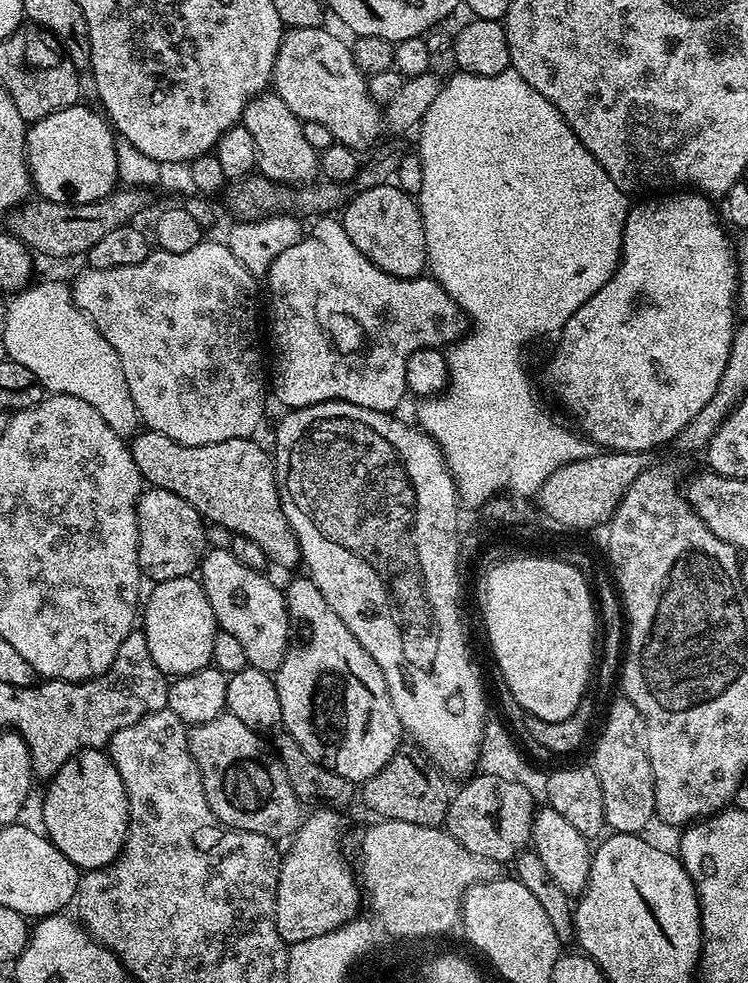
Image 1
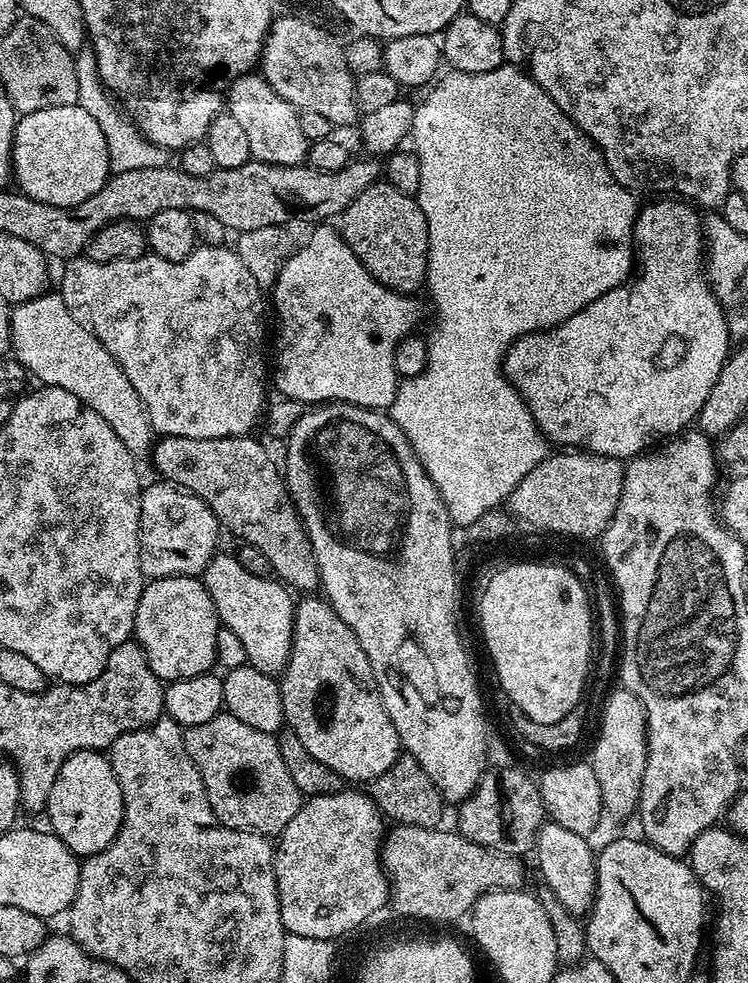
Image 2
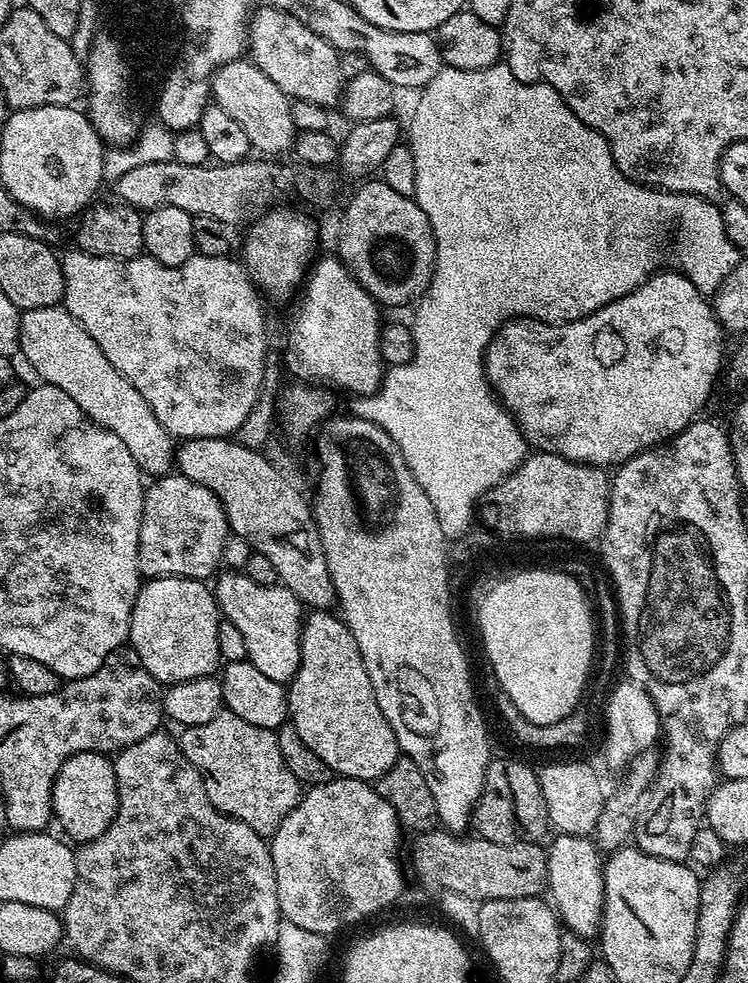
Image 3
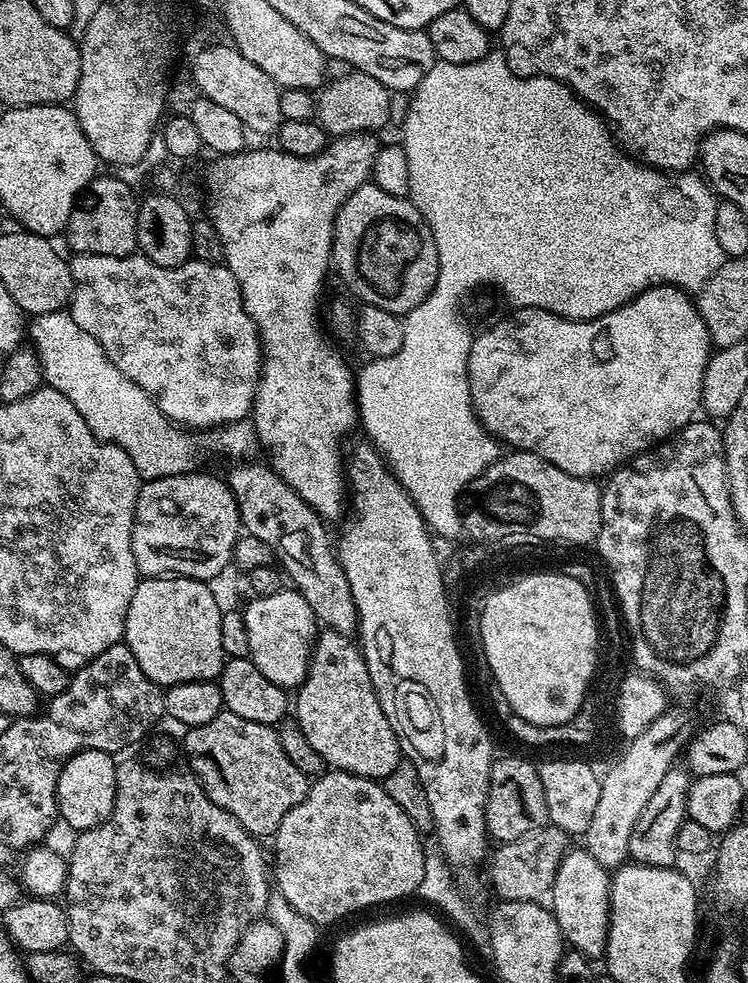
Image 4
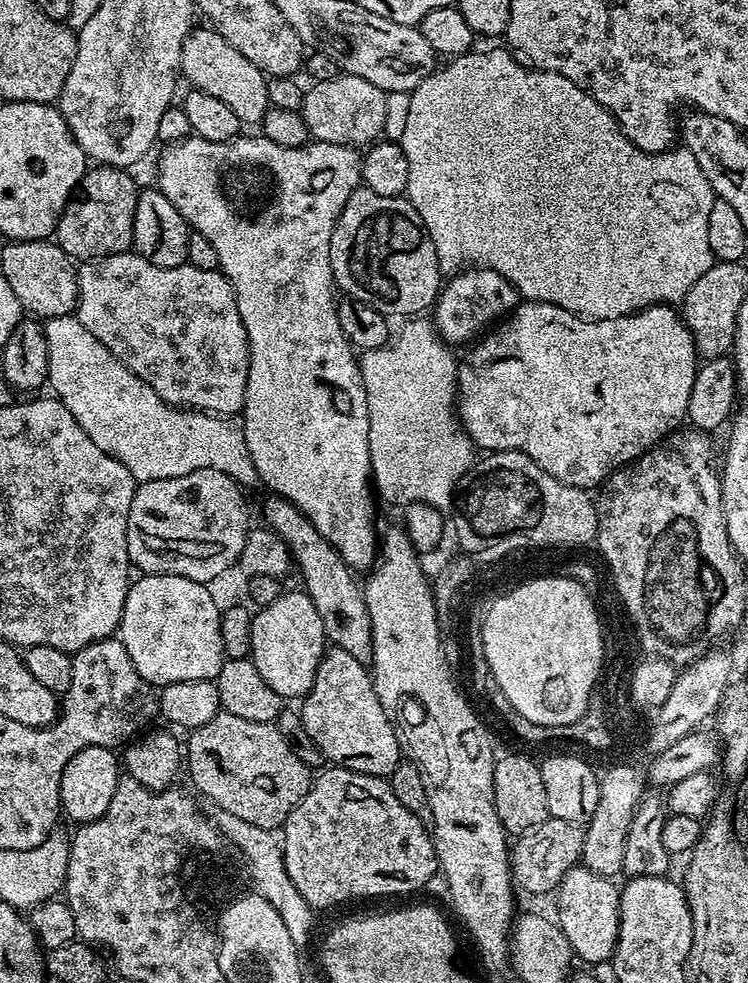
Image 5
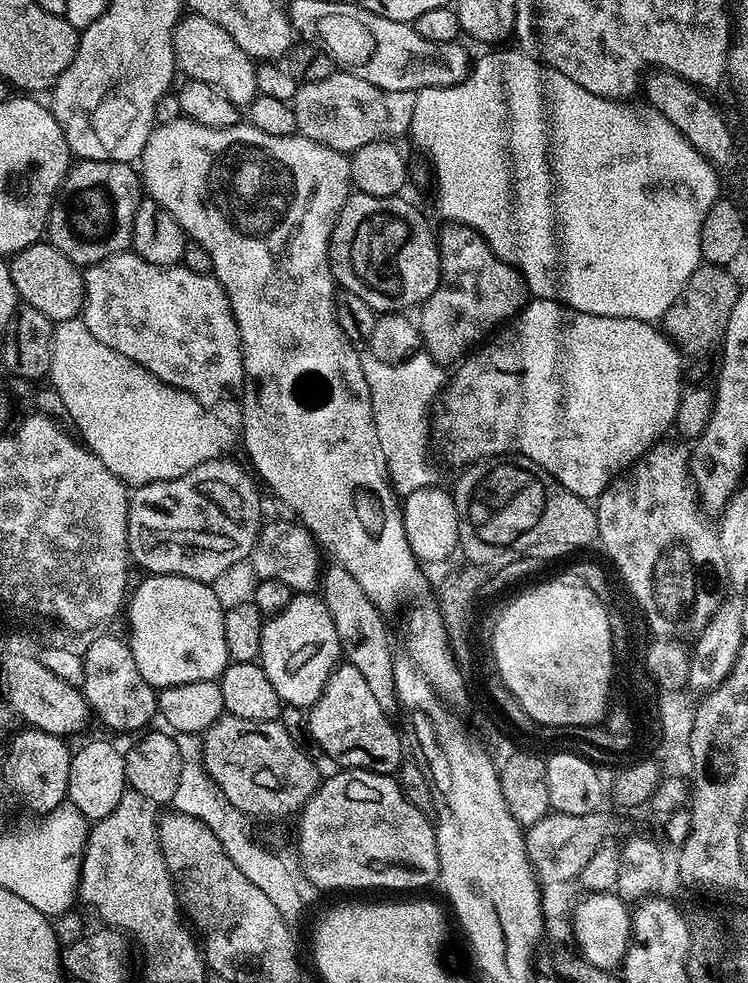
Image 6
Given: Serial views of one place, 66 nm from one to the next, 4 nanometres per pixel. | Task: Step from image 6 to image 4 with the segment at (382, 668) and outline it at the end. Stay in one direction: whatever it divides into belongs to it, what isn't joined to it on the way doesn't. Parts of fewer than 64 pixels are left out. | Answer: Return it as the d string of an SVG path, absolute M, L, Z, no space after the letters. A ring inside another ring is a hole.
M236 462L231 466L226 483L234 494L236 505L240 511L240 523L247 535L258 538L258 542L266 542L266 546L272 551L275 563L282 569L285 577L290 581L291 587L310 602L310 610L314 610L317 621L327 626L331 631L352 636L357 631L356 607L354 606L354 594L350 594L350 584L346 582L346 576L340 566L334 547L334 540L328 537L329 525L320 517L312 507L286 482L273 472L267 463L252 464L256 462Z

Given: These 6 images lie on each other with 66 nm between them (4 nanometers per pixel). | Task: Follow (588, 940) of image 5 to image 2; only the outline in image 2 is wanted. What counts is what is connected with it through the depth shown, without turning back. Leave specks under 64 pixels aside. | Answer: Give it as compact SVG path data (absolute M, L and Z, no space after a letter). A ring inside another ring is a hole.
M546 822L540 827L540 833L536 835L536 847L534 849L534 857L536 856L536 864L540 867L540 876L543 883L550 889L554 890L554 895L558 897L558 902L562 902L562 906L566 906L566 910L570 910L570 914L581 918L587 917L592 910L592 903L596 897L596 857L597 853L592 852L589 837L574 834L574 830L566 830L566 826L558 826L557 824Z

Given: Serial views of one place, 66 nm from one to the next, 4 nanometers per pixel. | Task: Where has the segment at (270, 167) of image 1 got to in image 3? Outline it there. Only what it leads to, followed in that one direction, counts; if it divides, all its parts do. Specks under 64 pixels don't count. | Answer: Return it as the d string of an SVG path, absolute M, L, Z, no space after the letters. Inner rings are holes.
M241 58L222 64L210 77L210 96L215 104L222 106L242 130L246 130L246 138L250 138L253 149L268 158L276 158L279 152L293 147L298 135L292 117L292 100L251 59Z

